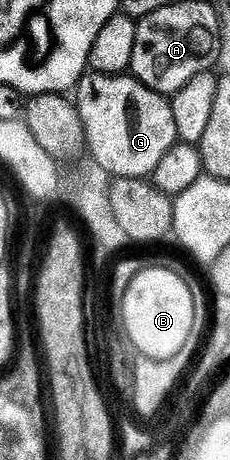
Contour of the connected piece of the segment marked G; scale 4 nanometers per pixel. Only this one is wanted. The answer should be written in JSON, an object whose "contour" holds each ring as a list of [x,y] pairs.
{"contour":[[[86,73],[75,87],[75,110],[79,115],[80,129],[85,131],[85,146],[94,163],[105,169],[113,178],[148,179],[159,168],[159,160],[178,142],[175,116],[170,99],[156,94],[151,88],[132,76]]]}

